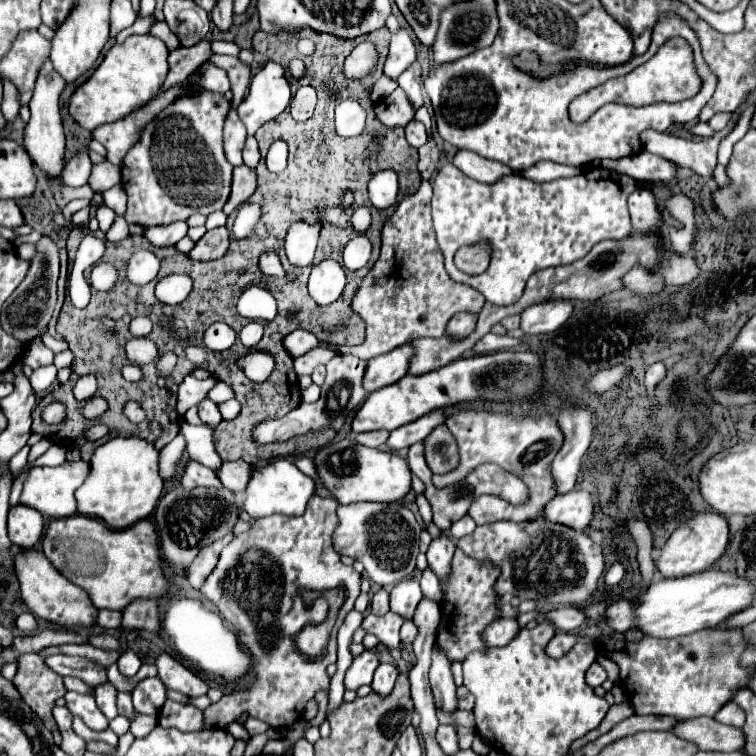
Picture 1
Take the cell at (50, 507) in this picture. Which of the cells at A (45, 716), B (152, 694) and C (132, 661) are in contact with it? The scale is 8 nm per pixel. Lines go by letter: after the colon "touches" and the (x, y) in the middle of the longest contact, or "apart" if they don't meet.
A: apart
B: apart
C: apart

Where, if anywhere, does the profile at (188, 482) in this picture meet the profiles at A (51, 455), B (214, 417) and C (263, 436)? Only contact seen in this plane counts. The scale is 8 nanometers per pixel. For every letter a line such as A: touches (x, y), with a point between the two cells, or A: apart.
A: apart
B: apart
C: apart

